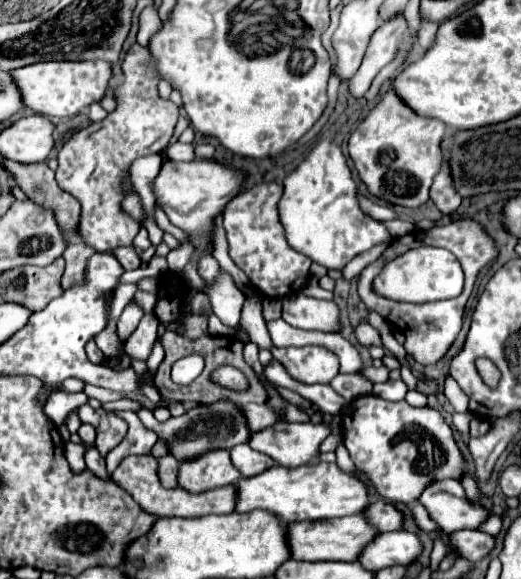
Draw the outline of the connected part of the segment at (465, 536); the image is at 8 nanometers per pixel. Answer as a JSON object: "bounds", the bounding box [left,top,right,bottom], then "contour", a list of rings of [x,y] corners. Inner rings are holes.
{"bounds":[449,530,495,562],"contour":[[[457,530],[451,534],[449,542],[463,558],[471,562],[483,560],[495,548],[495,536],[481,530]]]}

